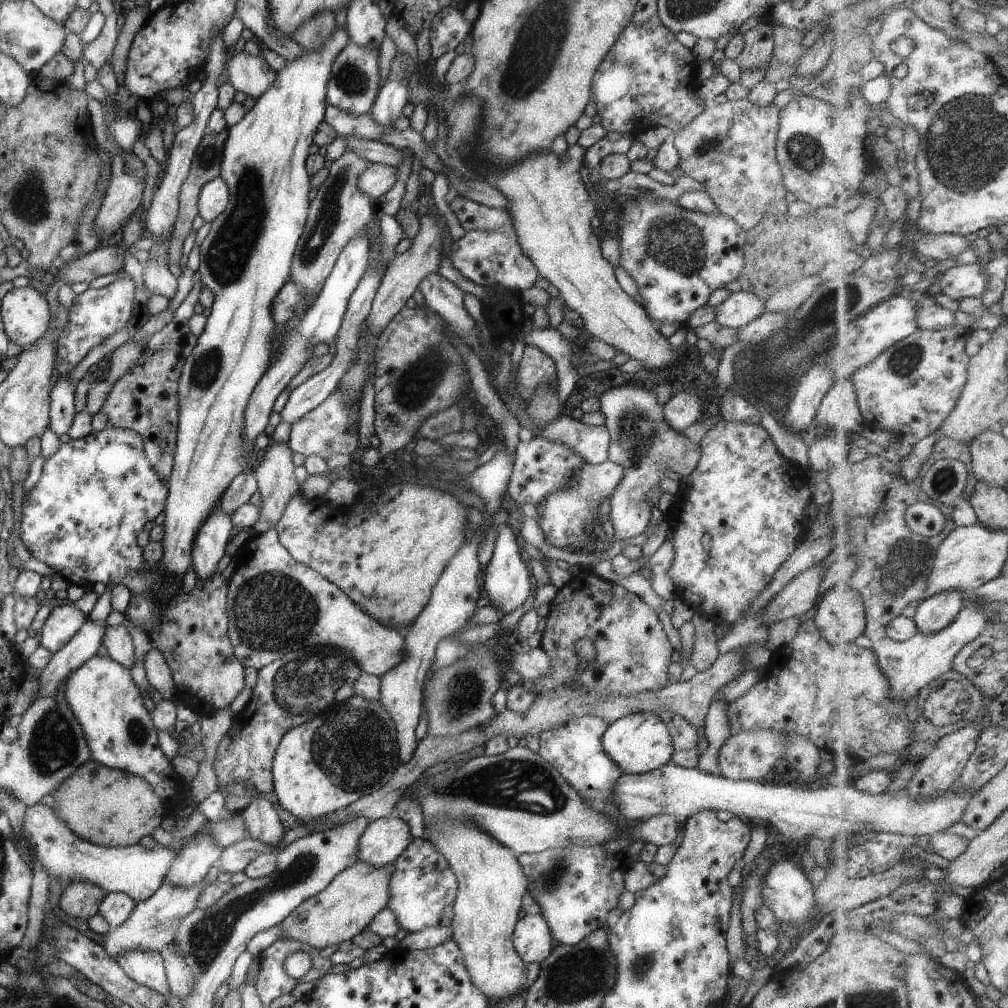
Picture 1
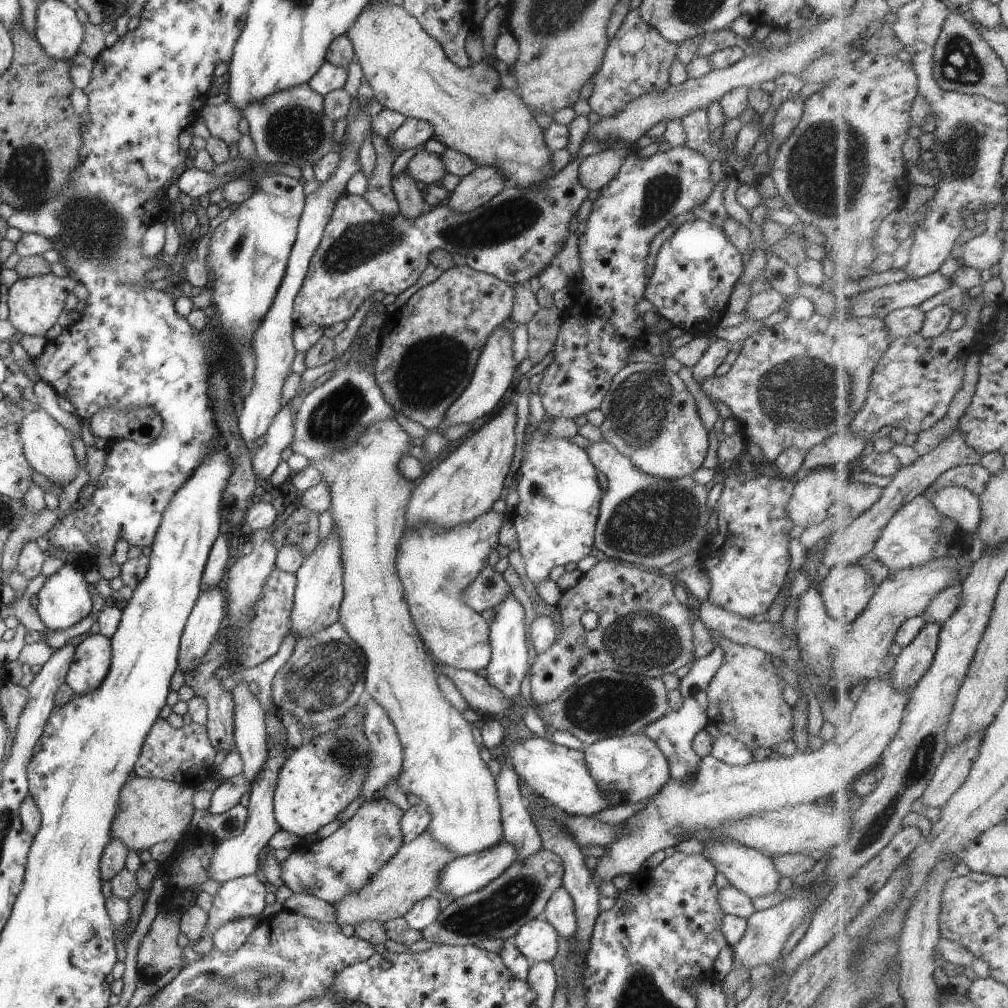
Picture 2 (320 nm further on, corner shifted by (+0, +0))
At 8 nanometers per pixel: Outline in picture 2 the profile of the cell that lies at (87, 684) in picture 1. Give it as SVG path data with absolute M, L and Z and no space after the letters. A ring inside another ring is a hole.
M99 633L87 636L76 644L64 682L77 694L93 690L108 673L110 658L110 639Z

